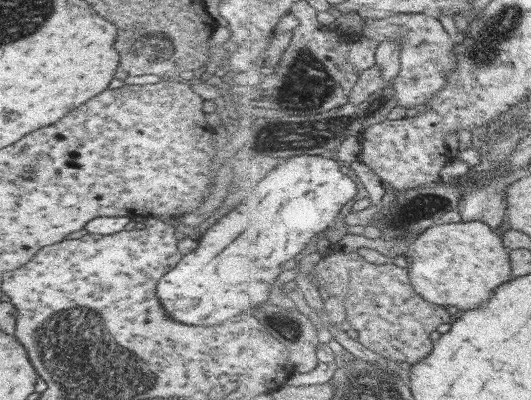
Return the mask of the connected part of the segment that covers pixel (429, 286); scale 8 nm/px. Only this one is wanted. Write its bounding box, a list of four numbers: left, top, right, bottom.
[405,221,512,311]

